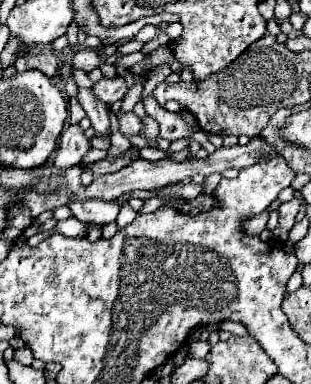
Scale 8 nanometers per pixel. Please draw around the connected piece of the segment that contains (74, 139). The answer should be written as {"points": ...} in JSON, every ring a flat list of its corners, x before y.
{"points":[[78,125,66,127,64,135,60,137,60,145,54,153,54,167,68,169,68,167,78,165,88,149,90,149,90,141,86,139,80,127]]}

